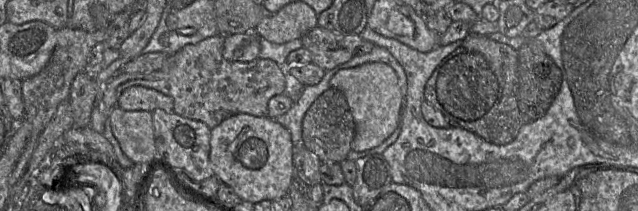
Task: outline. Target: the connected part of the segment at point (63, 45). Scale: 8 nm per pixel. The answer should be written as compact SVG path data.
M110 24L87 32L65 26L56 32L56 45L46 66L36 75L22 80L24 118L31 124L32 132L43 131L54 116L59 104L69 99L70 87L75 76L88 71L88 56L91 49L110 37Z

